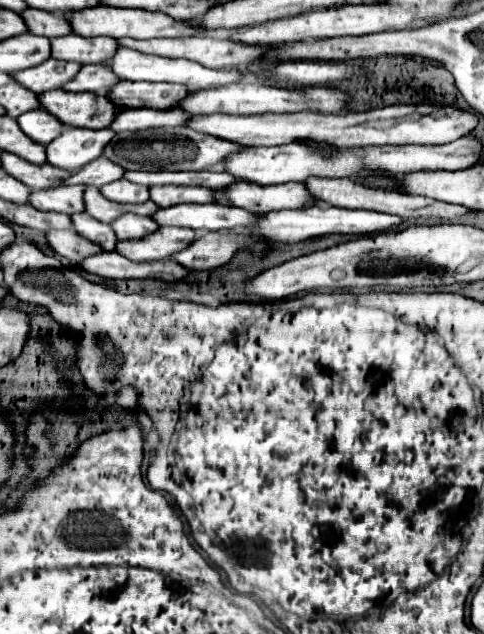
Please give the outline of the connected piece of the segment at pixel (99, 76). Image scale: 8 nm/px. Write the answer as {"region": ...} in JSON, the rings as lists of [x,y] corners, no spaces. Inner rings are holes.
{"region":[[[83,65],[73,79],[61,85],[61,89],[73,93],[91,91],[95,95],[107,95],[107,87],[111,87],[111,83],[117,81],[119,79],[115,79],[115,75],[111,75],[111,71],[107,71],[105,65]]]}

